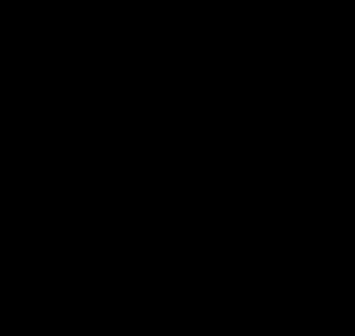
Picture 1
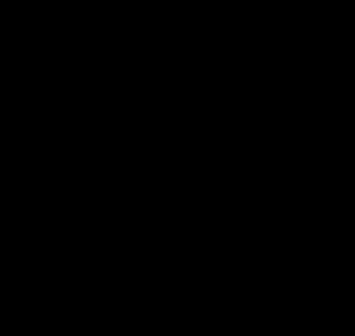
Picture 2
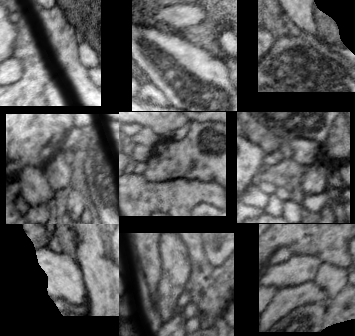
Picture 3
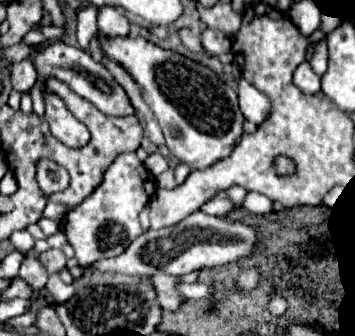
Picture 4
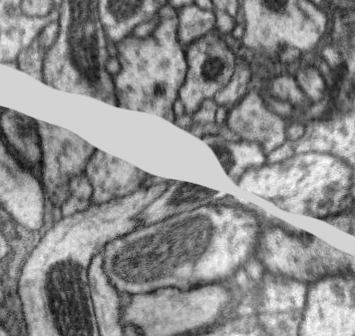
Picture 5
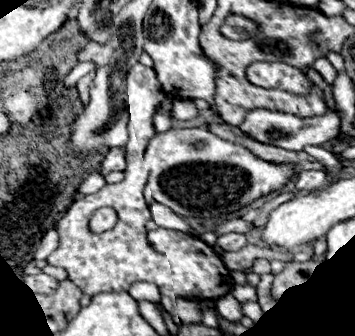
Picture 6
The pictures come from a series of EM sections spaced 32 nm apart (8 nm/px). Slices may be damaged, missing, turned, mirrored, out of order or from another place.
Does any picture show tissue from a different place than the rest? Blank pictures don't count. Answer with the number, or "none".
5

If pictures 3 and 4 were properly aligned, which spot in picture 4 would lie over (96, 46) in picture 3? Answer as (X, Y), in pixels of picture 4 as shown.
(254, 217)

